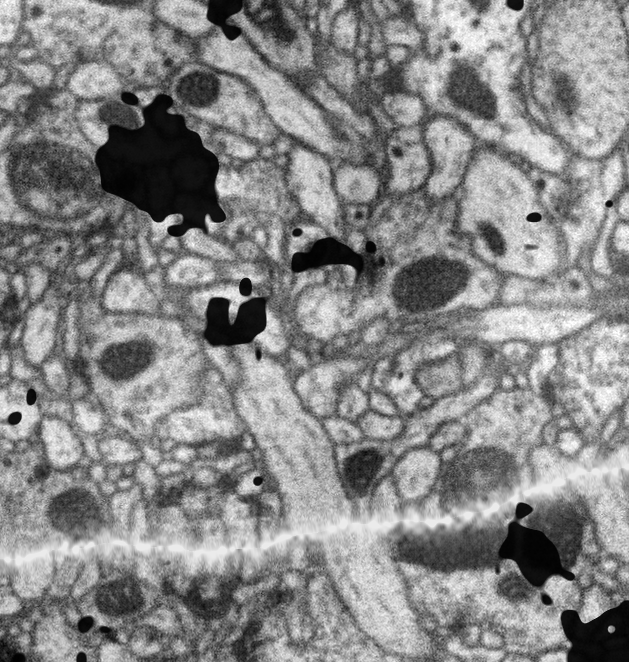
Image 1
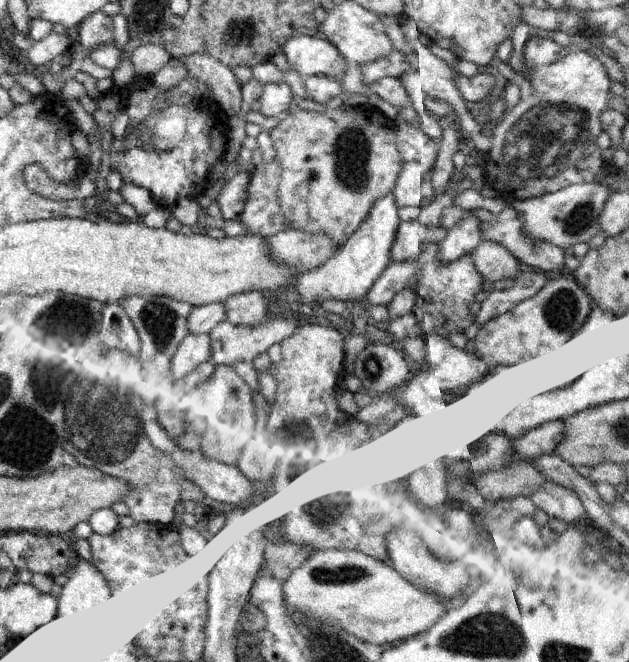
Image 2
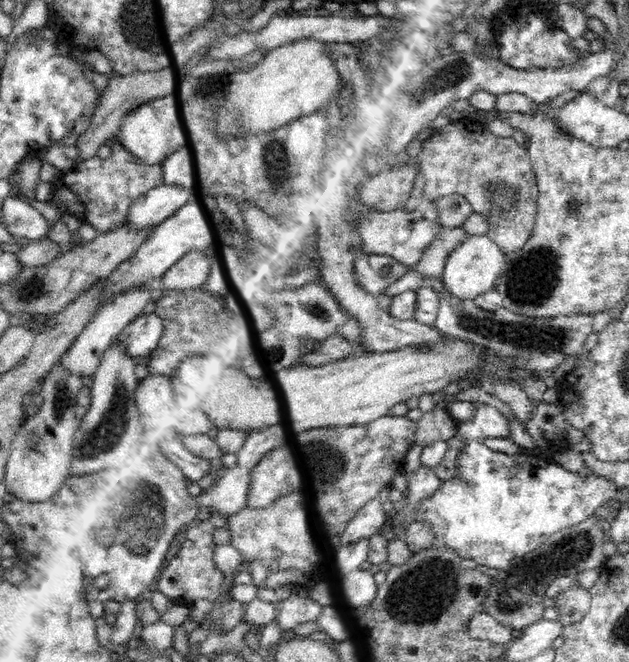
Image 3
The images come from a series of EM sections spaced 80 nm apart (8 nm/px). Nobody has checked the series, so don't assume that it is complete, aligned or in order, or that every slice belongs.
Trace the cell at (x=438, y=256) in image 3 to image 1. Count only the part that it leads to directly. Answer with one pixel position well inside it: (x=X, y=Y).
(x=376, y=426)

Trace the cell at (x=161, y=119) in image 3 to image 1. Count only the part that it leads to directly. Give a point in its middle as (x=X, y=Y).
(x=453, y=145)

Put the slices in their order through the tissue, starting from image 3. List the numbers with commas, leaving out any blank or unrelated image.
3, 1, 2

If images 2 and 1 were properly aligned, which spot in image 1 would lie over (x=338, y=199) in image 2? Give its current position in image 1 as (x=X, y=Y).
(x=176, y=352)

